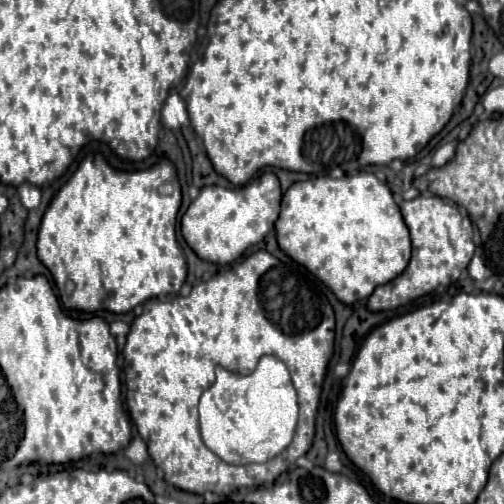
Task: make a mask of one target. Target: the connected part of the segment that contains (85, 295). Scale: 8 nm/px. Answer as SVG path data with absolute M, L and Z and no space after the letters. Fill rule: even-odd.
M100 154L86 156L52 200L38 234L38 258L50 270L64 308L86 314L94 314L98 310L126 314L146 300L178 294L188 274L186 260L176 242L178 210L180 184L174 166L168 160L162 160L148 170L120 172L114 170ZM164 182L170 182L174 188L168 196L158 192Z

